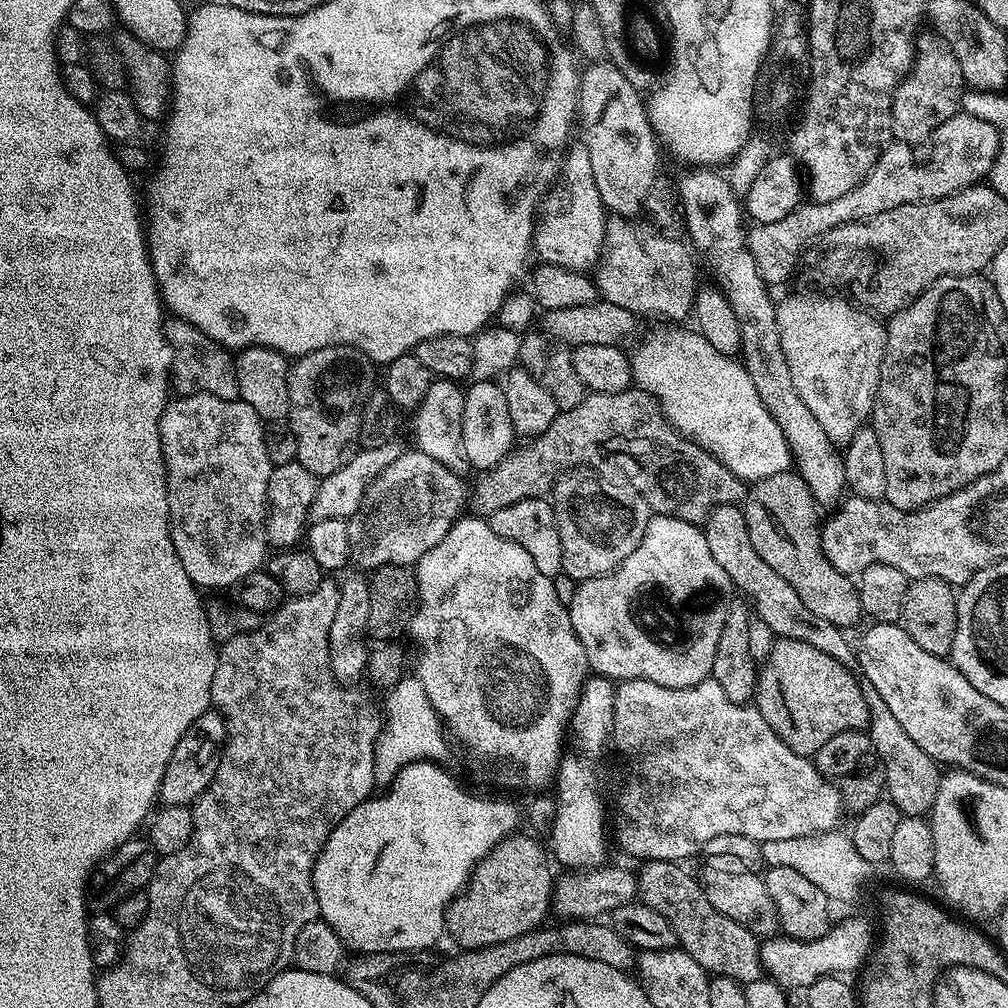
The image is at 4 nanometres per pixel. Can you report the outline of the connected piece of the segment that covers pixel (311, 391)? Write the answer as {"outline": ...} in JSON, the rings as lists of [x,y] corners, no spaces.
{"outline":[[[345,344],[326,346],[322,350],[314,350],[310,354],[291,361],[288,370],[288,385],[290,386],[290,410],[286,417],[292,425],[294,438],[298,438],[298,454],[295,463],[306,466],[310,474],[323,478],[334,474],[334,470],[342,470],[350,458],[354,458],[360,448],[360,415],[368,395],[378,384],[378,368],[372,359],[362,354],[357,348]]]}

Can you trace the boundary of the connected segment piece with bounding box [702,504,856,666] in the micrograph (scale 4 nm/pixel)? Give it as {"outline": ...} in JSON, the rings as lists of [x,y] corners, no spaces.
{"outline":[[[717,504],[702,525],[706,538],[706,546],[710,546],[710,554],[718,561],[718,566],[726,570],[732,579],[732,587],[737,593],[745,592],[752,599],[751,607],[756,607],[755,615],[761,622],[770,626],[776,638],[794,638],[814,646],[816,650],[830,654],[844,664],[853,665],[856,660],[855,649],[845,636],[845,631],[827,622],[826,618],[818,618],[818,614],[810,614],[806,610],[806,602],[798,598],[794,586],[782,578],[777,572],[758,558],[758,550],[754,550],[754,542],[750,542],[750,530],[746,530],[746,518],[743,507],[736,504]]]}

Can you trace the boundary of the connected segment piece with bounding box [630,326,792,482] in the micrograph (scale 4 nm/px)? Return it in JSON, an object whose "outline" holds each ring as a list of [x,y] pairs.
{"outline":[[[664,326],[668,328],[656,328],[653,332],[648,332],[644,336],[644,341],[637,346],[636,349],[631,349],[630,359],[632,361],[632,378],[635,387],[642,392],[649,394],[659,404],[661,412],[668,420],[669,424],[685,436],[690,442],[694,442],[702,450],[706,450],[714,458],[718,458],[718,462],[722,462],[722,466],[726,466],[726,470],[730,470],[741,482],[755,482],[762,478],[770,478],[770,474],[778,474],[779,472],[789,471],[792,464],[792,455],[788,452],[788,443],[782,434],[782,430],[778,426],[778,422],[774,422],[774,418],[770,414],[770,410],[766,410],[766,406],[762,406],[762,398],[758,398],[758,390],[754,390],[754,378],[750,378],[748,371],[744,369],[743,363],[739,359],[724,356],[718,350],[714,350],[714,346],[710,346],[710,342],[706,342],[706,338],[698,330],[692,332],[688,328],[680,328],[684,326]]]}

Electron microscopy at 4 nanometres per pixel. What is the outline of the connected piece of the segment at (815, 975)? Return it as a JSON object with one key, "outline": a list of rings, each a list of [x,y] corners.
{"outline":[[[852,916],[841,924],[833,923],[827,934],[817,940],[793,940],[791,936],[783,934],[767,937],[760,946],[760,967],[767,979],[773,980],[783,989],[806,990],[823,976],[855,973],[867,961],[873,947],[873,925],[871,928],[862,917]]]}

